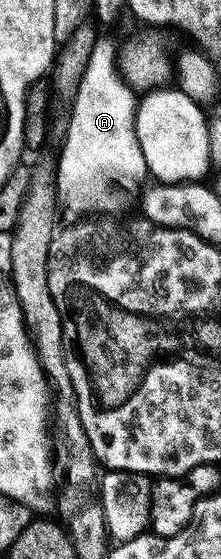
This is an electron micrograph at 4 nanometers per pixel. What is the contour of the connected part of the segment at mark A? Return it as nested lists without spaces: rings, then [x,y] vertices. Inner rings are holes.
[[[104,35],[97,36],[90,53],[90,59],[81,81],[76,89],[76,96],[73,99],[70,110],[70,121],[66,129],[64,143],[59,157],[56,157],[56,193],[57,193],[57,218],[63,226],[79,222],[84,216],[93,214],[94,209],[100,213],[114,213],[121,207],[122,199],[118,192],[110,185],[109,181],[104,179],[102,172],[96,170],[100,164],[122,165],[124,172],[134,175],[136,178],[145,178],[148,172],[148,166],[145,164],[145,158],[142,157],[141,146],[138,145],[136,133],[136,109],[138,101],[135,92],[131,87],[123,85],[118,76],[115,66],[118,54],[117,42],[110,41]]]

